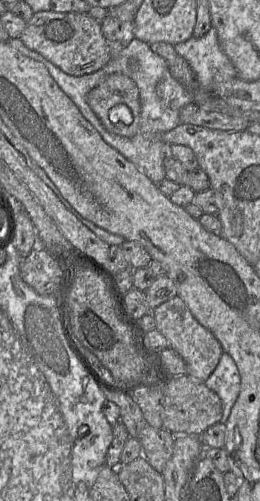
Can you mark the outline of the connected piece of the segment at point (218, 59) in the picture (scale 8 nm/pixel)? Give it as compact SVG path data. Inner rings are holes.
M215 28L202 37L173 45L175 51L190 65L203 89L212 90L214 82L223 83L237 77L237 71L224 53Z

